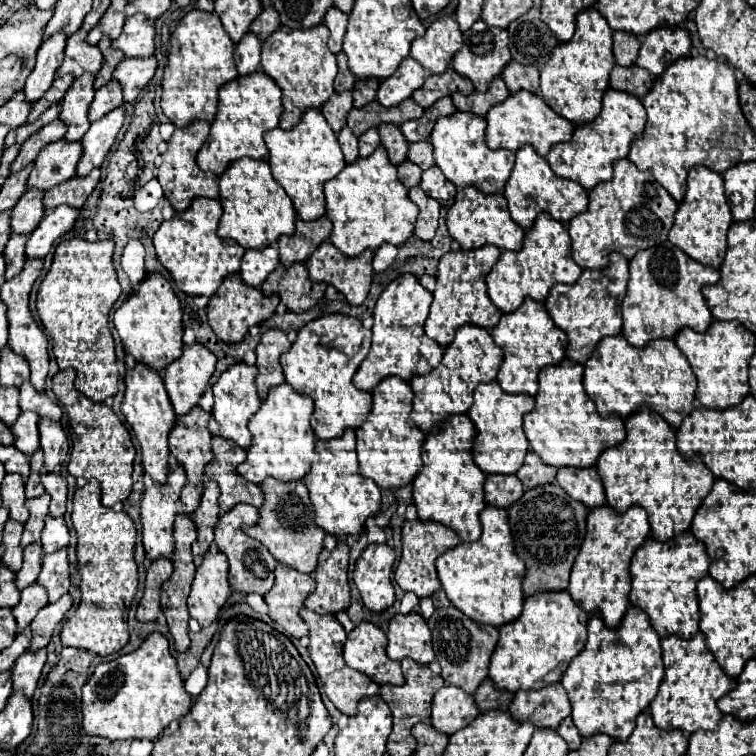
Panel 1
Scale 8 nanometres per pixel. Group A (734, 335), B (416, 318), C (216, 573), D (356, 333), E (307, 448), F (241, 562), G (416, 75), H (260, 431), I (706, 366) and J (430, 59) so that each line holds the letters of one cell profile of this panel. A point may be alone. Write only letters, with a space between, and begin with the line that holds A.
A I
B
C
D
E H
F
G
J

